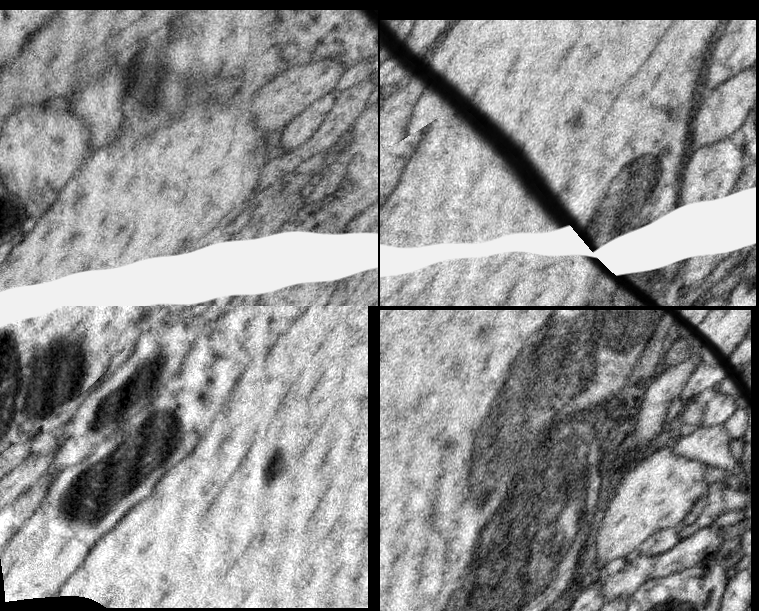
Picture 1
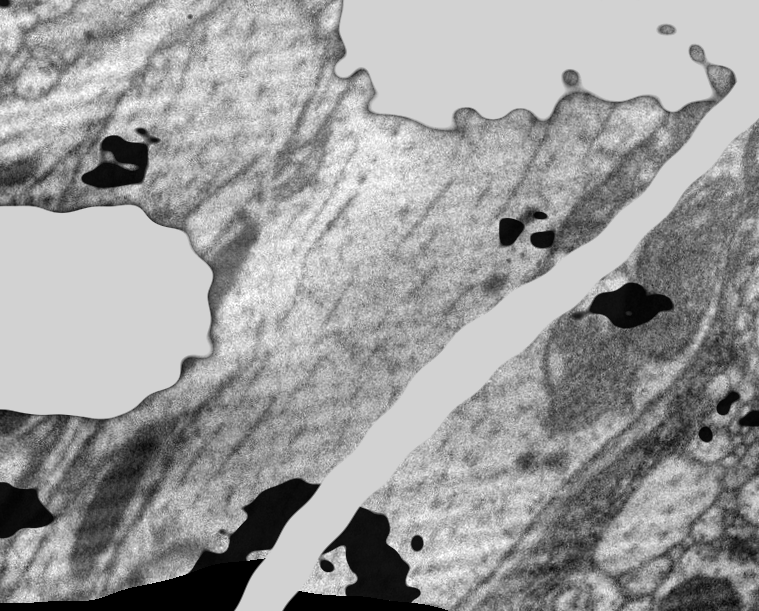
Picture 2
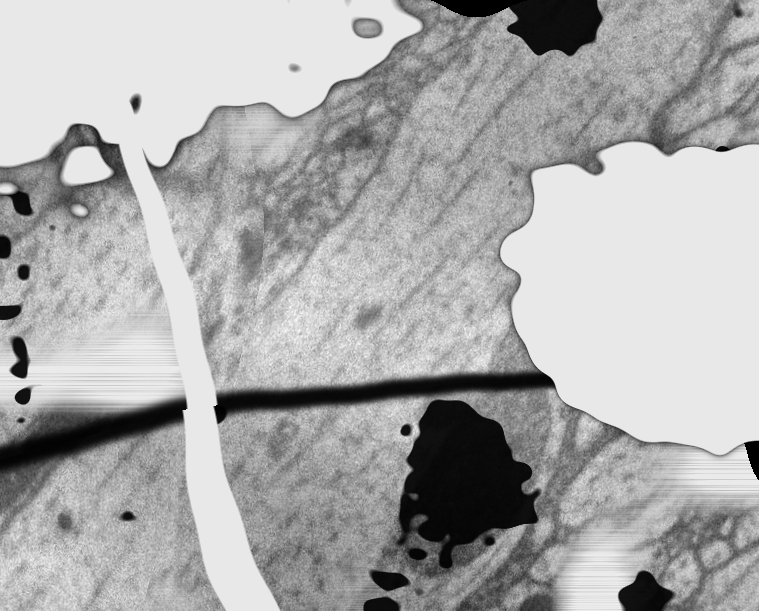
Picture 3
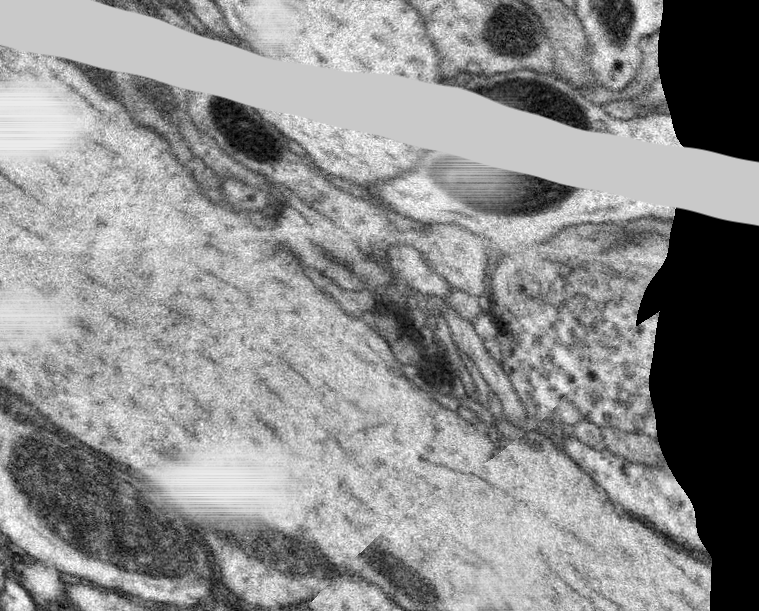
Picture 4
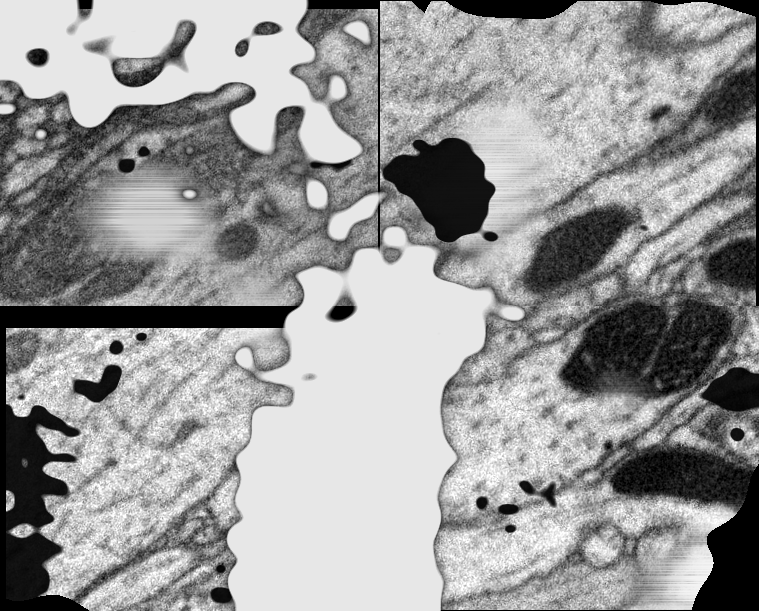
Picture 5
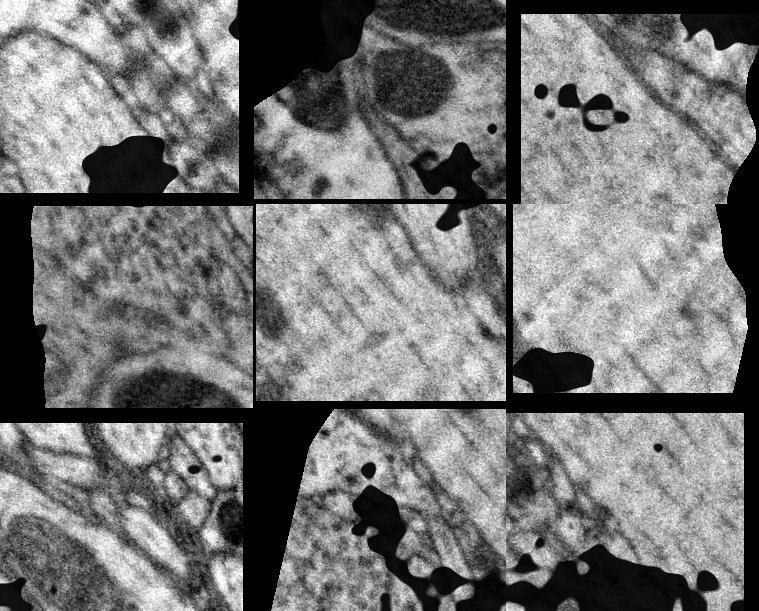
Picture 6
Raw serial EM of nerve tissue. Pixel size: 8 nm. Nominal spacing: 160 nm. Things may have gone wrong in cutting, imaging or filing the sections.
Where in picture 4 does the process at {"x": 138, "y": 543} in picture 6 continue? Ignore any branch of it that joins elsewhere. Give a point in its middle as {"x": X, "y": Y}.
{"x": 104, "y": 607}

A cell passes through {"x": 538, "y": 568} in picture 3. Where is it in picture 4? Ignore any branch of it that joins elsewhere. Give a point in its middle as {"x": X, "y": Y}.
{"x": 15, "y": 603}

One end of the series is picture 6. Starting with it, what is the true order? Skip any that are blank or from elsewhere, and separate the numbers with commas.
6, 4, 3, 1, 5, 2

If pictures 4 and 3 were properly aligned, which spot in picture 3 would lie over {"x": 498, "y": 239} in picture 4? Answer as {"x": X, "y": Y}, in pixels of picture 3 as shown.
{"x": 225, "y": 128}

